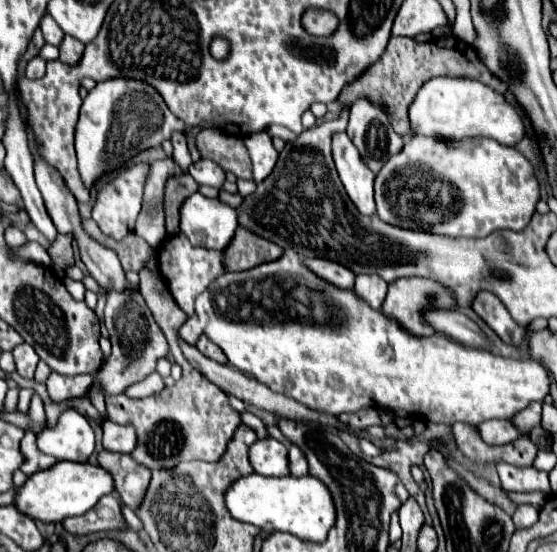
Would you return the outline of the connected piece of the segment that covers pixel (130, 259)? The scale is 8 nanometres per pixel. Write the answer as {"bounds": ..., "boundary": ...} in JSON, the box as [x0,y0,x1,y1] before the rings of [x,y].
{"bounds":[85,219,153,273],"boundary":[[[93,219],[85,221],[85,227],[89,227],[87,229],[89,237],[93,237],[97,243],[101,243],[101,245],[105,245],[105,247],[109,247],[109,249],[113,249],[117,253],[117,257],[119,257],[119,261],[121,261],[121,265],[123,265],[125,271],[137,271],[139,273],[143,269],[145,261],[149,259],[149,253],[153,251],[135,233],[129,233],[125,239],[115,241],[111,237],[105,237]]]}

